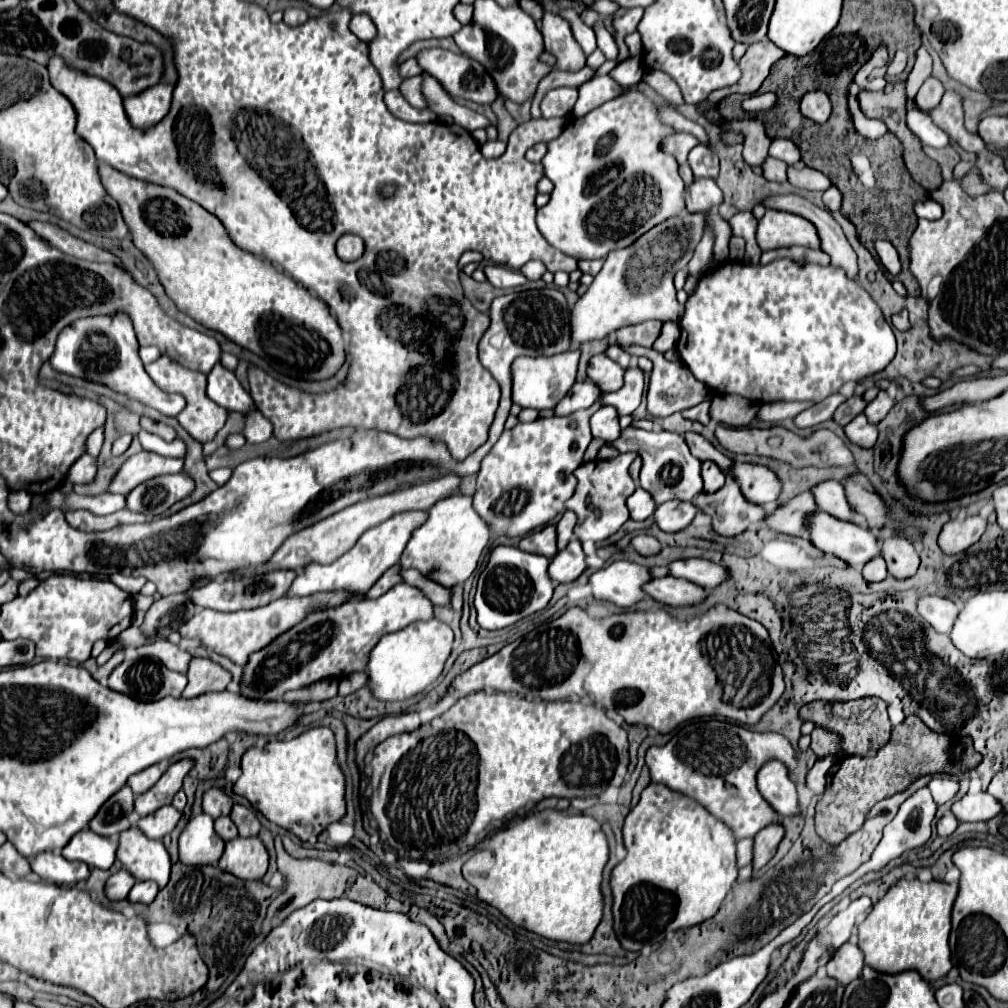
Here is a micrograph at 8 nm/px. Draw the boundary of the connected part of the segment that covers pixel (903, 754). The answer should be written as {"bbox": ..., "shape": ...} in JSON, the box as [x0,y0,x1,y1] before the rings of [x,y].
{"bbox":[816,716,982,846],"shape":[[[908,716],[902,724],[892,728],[890,742],[882,746],[874,758],[846,756],[834,766],[830,784],[816,804],[816,832],[824,842],[836,846],[864,824],[870,808],[878,800],[906,790],[924,774],[962,774],[976,768],[980,762],[982,756],[972,748],[972,738],[950,738],[946,734],[932,732],[918,716]]]}

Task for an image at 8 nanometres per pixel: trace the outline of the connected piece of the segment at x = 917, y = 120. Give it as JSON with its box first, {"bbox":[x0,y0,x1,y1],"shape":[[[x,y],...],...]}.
{"bbox":[908,108,950,148],"shape":[[[916,108],[908,110],[908,128],[920,138],[922,144],[928,144],[934,148],[942,148],[950,142],[948,134],[942,128],[938,128],[928,114],[924,114]]]}

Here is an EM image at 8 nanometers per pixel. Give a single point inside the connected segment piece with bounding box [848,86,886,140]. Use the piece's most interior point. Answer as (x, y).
(871, 129)

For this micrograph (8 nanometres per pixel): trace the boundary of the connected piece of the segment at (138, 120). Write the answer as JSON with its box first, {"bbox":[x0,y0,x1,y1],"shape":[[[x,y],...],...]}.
{"bbox":[124,84,172,128],"shape":[[[154,84],[148,92],[140,92],[140,96],[124,98],[124,108],[130,122],[138,128],[152,126],[160,122],[170,110],[172,84]]]}

